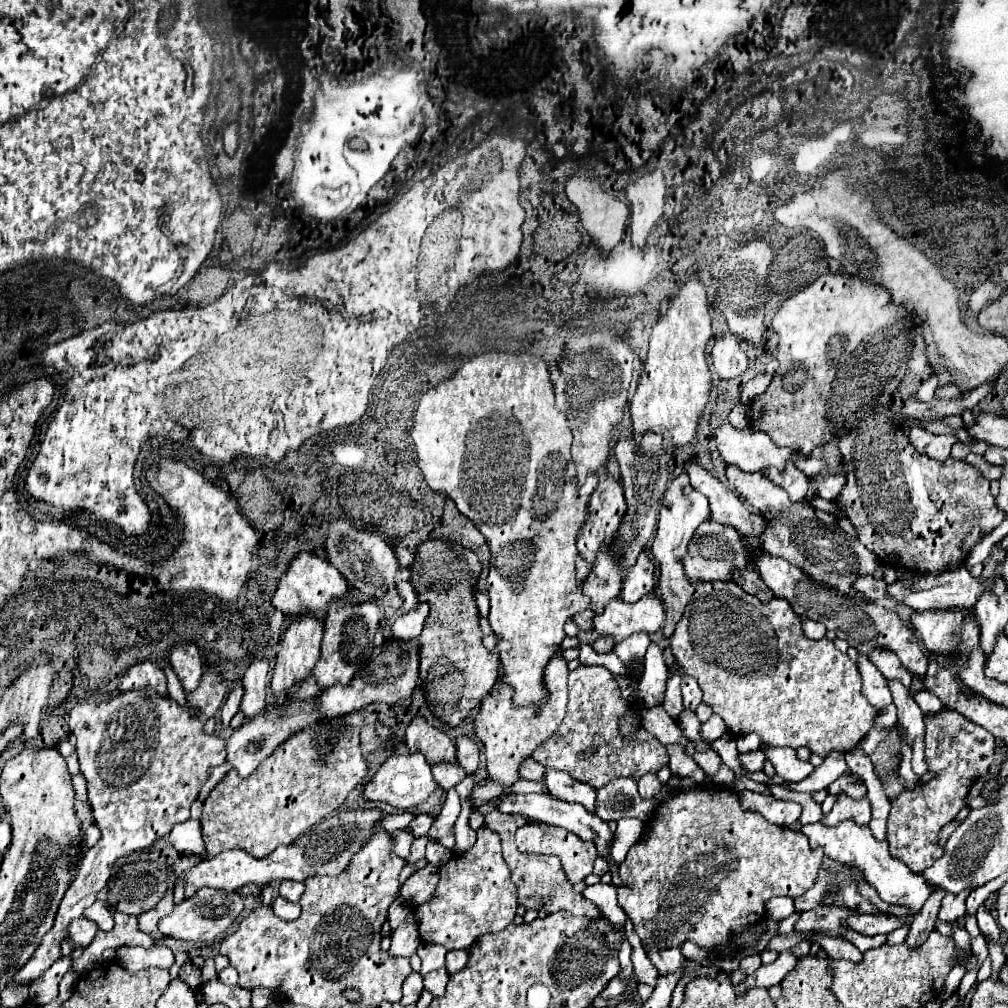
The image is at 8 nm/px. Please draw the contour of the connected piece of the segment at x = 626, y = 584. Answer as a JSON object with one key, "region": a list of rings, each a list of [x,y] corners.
{"region":[[[639,554],[637,564],[623,578],[621,598],[625,602],[637,602],[647,592],[653,592],[656,587],[655,564],[649,562],[647,554]]]}

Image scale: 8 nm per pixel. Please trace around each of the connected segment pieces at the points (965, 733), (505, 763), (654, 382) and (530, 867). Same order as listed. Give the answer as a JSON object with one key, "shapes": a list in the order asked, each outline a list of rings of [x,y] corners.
{"shapes":[[[[953,710],[925,714],[925,758],[929,770],[937,776],[927,784],[913,790],[903,790],[891,802],[891,814],[887,822],[887,842],[891,856],[903,860],[913,872],[921,874],[933,862],[943,856],[945,846],[939,844],[941,826],[949,824],[971,798],[979,796],[987,782],[987,768],[995,750],[995,738],[977,724],[971,724],[965,716]]],[[[561,650],[551,656],[543,670],[543,684],[549,692],[547,704],[531,704],[531,706],[515,706],[513,704],[513,688],[503,684],[501,680],[495,688],[483,698],[481,710],[475,716],[475,734],[477,740],[485,746],[487,756],[487,772],[495,782],[503,782],[503,786],[511,786],[519,776],[519,764],[533,754],[533,750],[547,740],[557,726],[565,718],[567,710],[567,660],[561,656]]],[[[693,274],[679,294],[669,302],[665,316],[653,326],[649,338],[649,352],[643,362],[643,374],[631,402],[631,418],[635,442],[645,432],[663,436],[667,452],[685,448],[697,434],[697,420],[703,412],[711,392],[711,372],[705,360],[705,348],[711,338],[711,316],[707,310],[705,286]]],[[[491,812],[485,816],[485,826],[499,832],[503,840],[503,858],[511,870],[511,880],[517,886],[517,898],[523,908],[535,908],[535,910],[545,910],[545,912],[557,912],[557,910],[567,910],[575,916],[591,916],[599,918],[599,908],[583,898],[583,894],[575,894],[573,884],[567,880],[565,870],[559,862],[557,856],[541,856],[541,854],[523,854],[517,850],[515,844],[515,830],[527,822],[533,822],[527,816],[507,816],[501,812]]]]}

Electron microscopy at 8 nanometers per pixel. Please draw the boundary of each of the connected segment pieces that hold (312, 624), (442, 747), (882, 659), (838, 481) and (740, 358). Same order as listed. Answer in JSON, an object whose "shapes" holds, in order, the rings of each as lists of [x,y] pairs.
{"shapes":[[[[313,614],[301,616],[293,624],[289,624],[289,628],[285,630],[285,634],[281,638],[275,668],[271,674],[271,690],[273,692],[289,692],[295,682],[301,682],[303,678],[307,678],[311,674],[311,670],[315,668],[315,662],[319,658],[321,638],[323,638],[323,622]]],[[[415,716],[407,726],[407,750],[423,752],[431,764],[437,762],[455,762],[455,744],[439,728],[431,726],[423,716]]],[[[873,648],[869,652],[869,658],[871,658],[871,662],[877,666],[877,670],[885,678],[897,678],[905,686],[911,684],[911,672],[901,664],[897,654],[893,654],[891,650],[887,650],[887,648]]],[[[845,474],[823,476],[823,478],[817,478],[815,484],[813,484],[815,492],[817,492],[821,498],[829,500],[829,502],[835,502],[835,500],[837,500],[839,492],[843,490],[843,486],[845,486]]],[[[725,334],[713,344],[711,358],[713,358],[715,372],[723,380],[739,378],[747,370],[747,362],[749,362],[745,350],[741,348],[739,338],[735,338],[733,334]]]]}

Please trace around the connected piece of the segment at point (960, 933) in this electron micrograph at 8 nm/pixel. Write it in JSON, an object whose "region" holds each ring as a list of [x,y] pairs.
{"region":[[[951,922],[951,928],[953,928],[953,938],[957,942],[959,948],[963,950],[969,950],[969,934],[965,928],[961,928],[957,922]]]}

